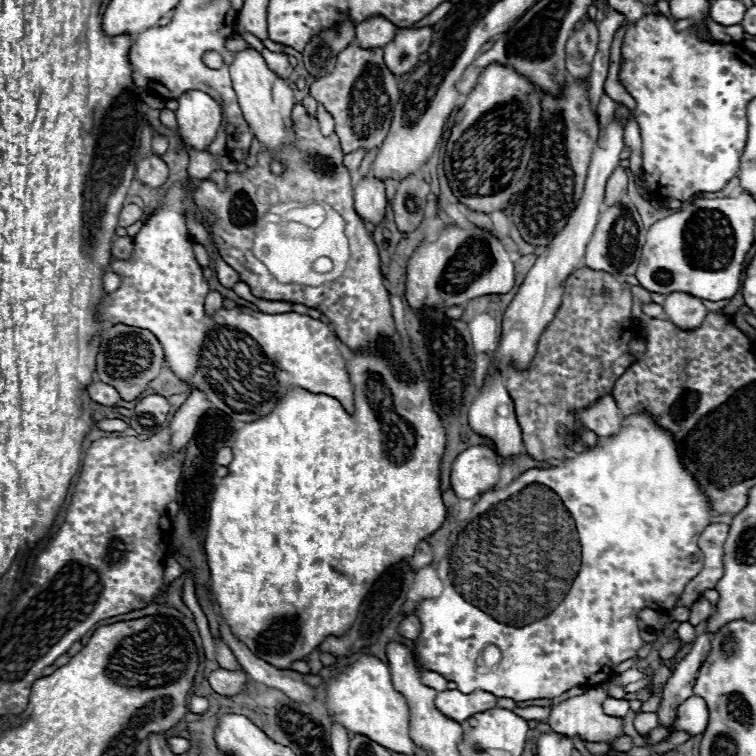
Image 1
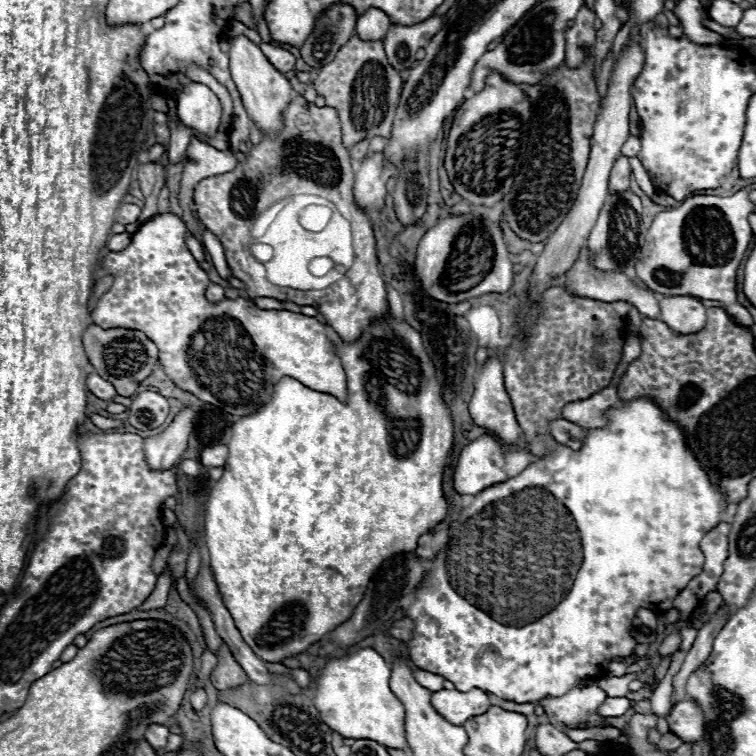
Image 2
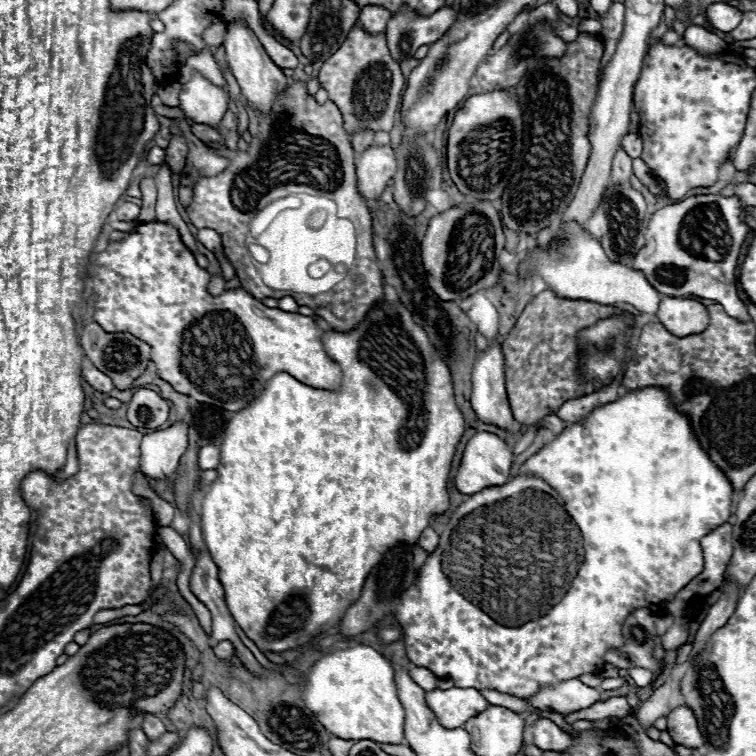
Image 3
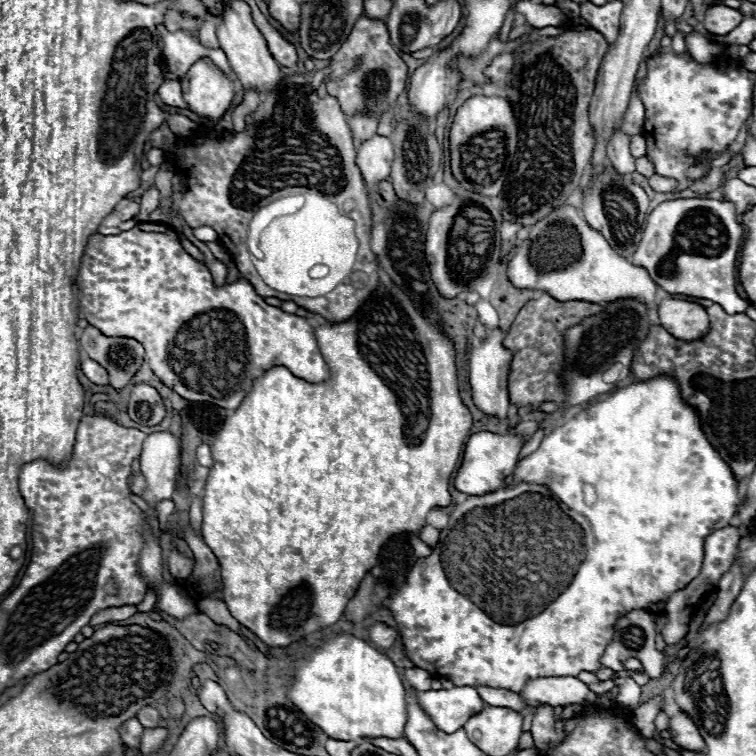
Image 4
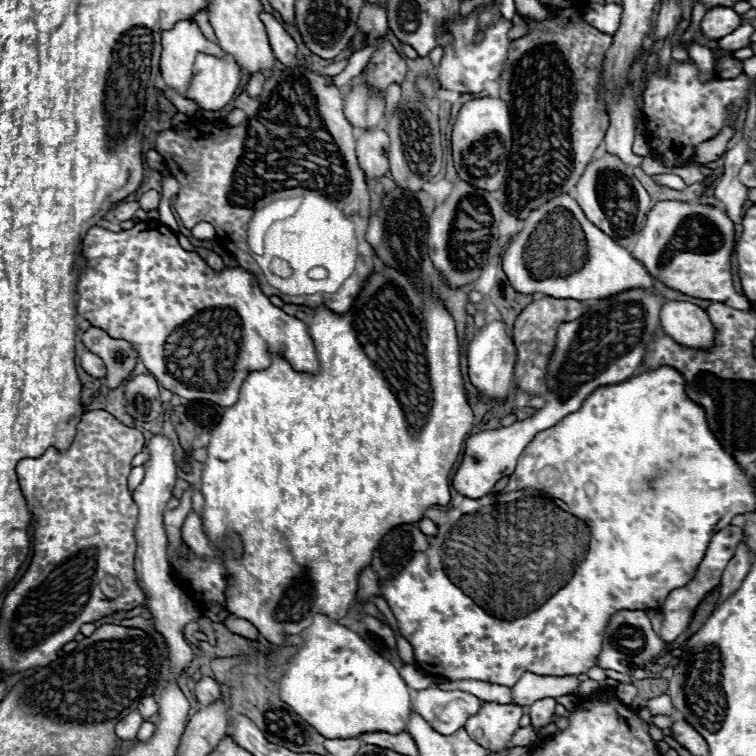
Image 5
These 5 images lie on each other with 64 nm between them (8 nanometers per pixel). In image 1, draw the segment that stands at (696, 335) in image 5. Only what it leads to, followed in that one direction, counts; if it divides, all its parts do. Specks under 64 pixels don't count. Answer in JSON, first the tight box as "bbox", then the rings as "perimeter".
{"bbox":[662,292,708,330],"perimeter":[[[684,292],[668,294],[662,306],[664,306],[666,318],[682,330],[698,328],[708,314],[708,310],[700,298],[694,298],[694,296],[684,294]]]}

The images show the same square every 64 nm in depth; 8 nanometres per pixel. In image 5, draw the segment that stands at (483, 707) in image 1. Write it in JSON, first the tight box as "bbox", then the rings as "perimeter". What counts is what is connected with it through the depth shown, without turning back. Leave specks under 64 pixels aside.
{"bbox":[412,688,482,736],"perimeter":[[[426,688],[412,692],[412,710],[428,720],[432,728],[444,736],[450,736],[456,730],[464,728],[466,720],[480,708],[482,700],[462,690]]]}

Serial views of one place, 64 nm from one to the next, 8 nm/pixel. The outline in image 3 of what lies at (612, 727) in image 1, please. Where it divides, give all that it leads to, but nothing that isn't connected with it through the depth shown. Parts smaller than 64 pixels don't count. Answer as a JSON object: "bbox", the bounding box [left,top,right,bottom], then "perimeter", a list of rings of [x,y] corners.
{"bbox":[530,680,600,716],"perimeter":[[[566,680],[556,686],[546,686],[530,698],[534,708],[544,712],[558,712],[562,716],[584,710],[596,702],[600,702],[600,692],[582,684],[580,680]]]}

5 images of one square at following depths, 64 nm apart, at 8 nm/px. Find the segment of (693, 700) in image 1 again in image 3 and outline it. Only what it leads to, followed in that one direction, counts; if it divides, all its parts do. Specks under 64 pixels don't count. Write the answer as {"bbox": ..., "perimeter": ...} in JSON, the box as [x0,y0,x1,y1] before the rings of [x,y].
{"bbox":[666,704,704,748],"perimeter":[[[682,704],[682,706],[674,708],[666,718],[668,718],[668,732],[676,744],[682,744],[688,748],[698,748],[704,744],[704,738],[700,734],[698,720],[696,720],[692,708]]]}

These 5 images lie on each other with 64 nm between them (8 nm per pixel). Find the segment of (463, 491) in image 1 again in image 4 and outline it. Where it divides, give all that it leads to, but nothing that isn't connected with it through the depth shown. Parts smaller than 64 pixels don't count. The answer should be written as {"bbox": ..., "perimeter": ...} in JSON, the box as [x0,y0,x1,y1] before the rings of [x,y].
{"bbox":[454,432,520,496],"perimeter":[[[476,432],[468,438],[462,466],[458,468],[458,474],[454,478],[456,490],[468,494],[468,496],[482,496],[486,492],[498,490],[504,484],[504,478],[512,474],[518,452],[520,452],[520,436],[514,432],[510,434],[494,434],[494,432]]]}

